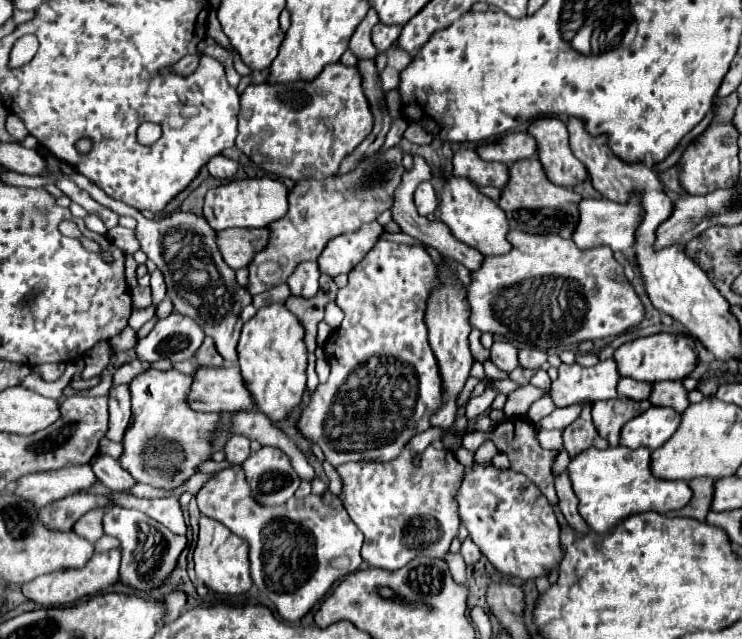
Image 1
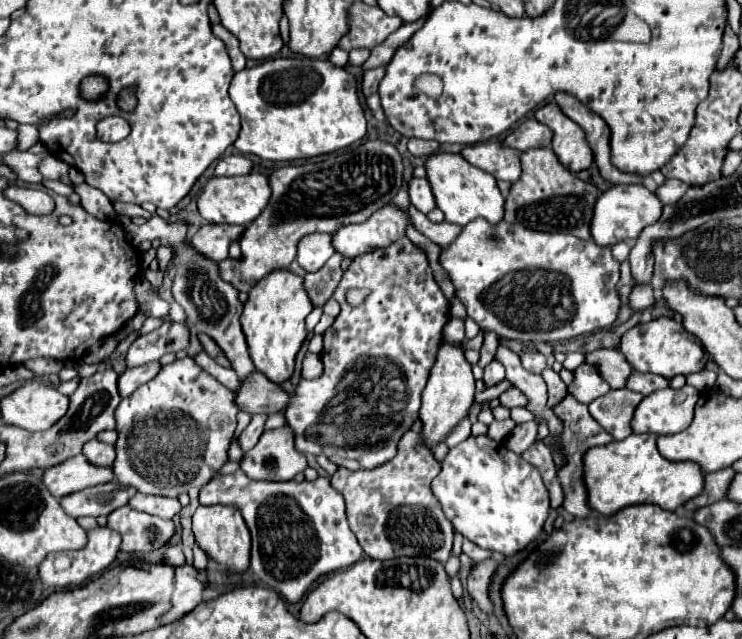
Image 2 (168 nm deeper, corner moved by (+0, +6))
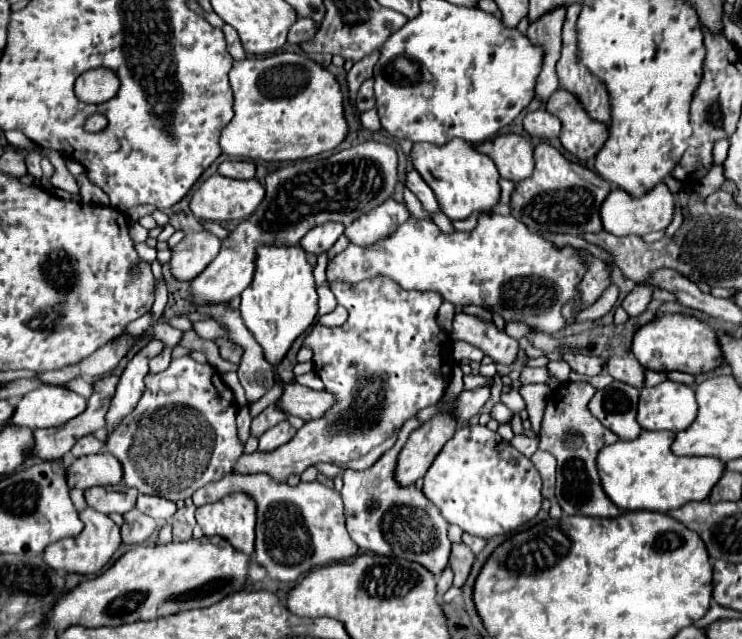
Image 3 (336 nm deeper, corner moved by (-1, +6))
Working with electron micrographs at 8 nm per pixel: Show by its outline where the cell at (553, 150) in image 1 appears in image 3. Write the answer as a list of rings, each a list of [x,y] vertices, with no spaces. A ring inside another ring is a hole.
[[[563,88],[553,92],[545,108],[551,114],[555,114],[563,124],[561,130],[563,148],[577,160],[583,162],[589,158],[593,160],[609,136],[607,124],[595,122],[583,110],[583,106],[579,106],[579,100]]]

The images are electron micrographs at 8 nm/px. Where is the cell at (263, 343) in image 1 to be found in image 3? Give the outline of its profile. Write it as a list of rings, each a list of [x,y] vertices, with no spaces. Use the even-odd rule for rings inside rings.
[[[259,246],[255,258],[255,274],[249,288],[241,294],[241,318],[253,338],[261,344],[267,362],[277,366],[291,348],[293,340],[303,334],[317,316],[317,286],[313,278],[313,266],[307,262],[307,252],[301,246]]]

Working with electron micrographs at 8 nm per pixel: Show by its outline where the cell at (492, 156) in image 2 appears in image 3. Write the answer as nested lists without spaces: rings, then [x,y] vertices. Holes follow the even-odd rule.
[[[499,134],[477,144],[477,150],[489,154],[499,174],[511,182],[521,182],[533,174],[533,148],[533,140],[521,134]]]

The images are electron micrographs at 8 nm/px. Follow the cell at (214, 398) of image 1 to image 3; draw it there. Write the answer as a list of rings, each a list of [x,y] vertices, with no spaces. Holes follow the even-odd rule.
[[[285,384],[285,392],[279,398],[279,406],[291,416],[299,416],[303,420],[315,420],[321,418],[331,406],[335,404],[335,396],[327,390],[317,392],[311,388],[305,388],[301,384]]]

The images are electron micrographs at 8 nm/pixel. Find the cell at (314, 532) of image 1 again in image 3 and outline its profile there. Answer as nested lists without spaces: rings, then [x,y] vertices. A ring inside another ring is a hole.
[[[227,474],[219,482],[211,482],[211,486],[197,490],[193,494],[193,504],[211,504],[235,490],[251,494],[257,502],[255,558],[259,566],[267,568],[273,580],[293,584],[317,566],[345,562],[357,554],[357,546],[347,532],[344,505],[339,492],[319,482],[301,482],[299,486],[289,486],[287,482],[271,480],[267,474]]]

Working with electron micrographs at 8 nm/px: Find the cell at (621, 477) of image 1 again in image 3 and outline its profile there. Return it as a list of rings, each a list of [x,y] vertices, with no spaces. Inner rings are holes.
[[[643,430],[635,440],[619,440],[599,452],[597,466],[605,494],[621,510],[675,510],[687,502],[703,502],[725,472],[719,458],[679,458],[671,452],[675,434],[667,430]]]

